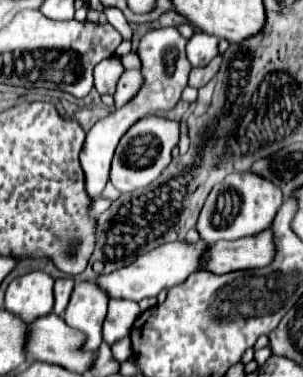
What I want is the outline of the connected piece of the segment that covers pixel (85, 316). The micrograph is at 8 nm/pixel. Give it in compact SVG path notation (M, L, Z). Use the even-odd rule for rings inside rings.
M81 282L75 286L71 294L71 302L65 310L67 326L83 332L87 338L83 342L83 350L95 352L101 346L101 324L107 312L107 294L99 290L93 282Z

